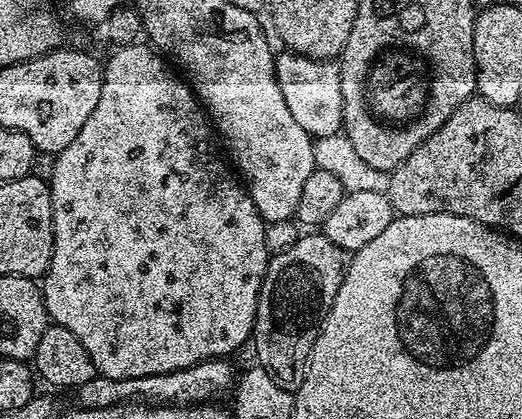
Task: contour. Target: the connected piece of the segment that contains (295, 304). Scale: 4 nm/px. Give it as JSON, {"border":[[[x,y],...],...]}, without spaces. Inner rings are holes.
{"border":[[[323,234],[304,236],[293,242],[289,248],[273,255],[268,262],[268,269],[258,294],[256,321],[252,327],[251,343],[256,344],[256,356],[259,367],[264,368],[278,382],[278,386],[295,390],[302,386],[304,372],[308,368],[308,359],[314,342],[320,333],[320,327],[334,306],[334,298],[344,281],[346,271],[346,253],[344,249],[334,246],[330,238]]]}

